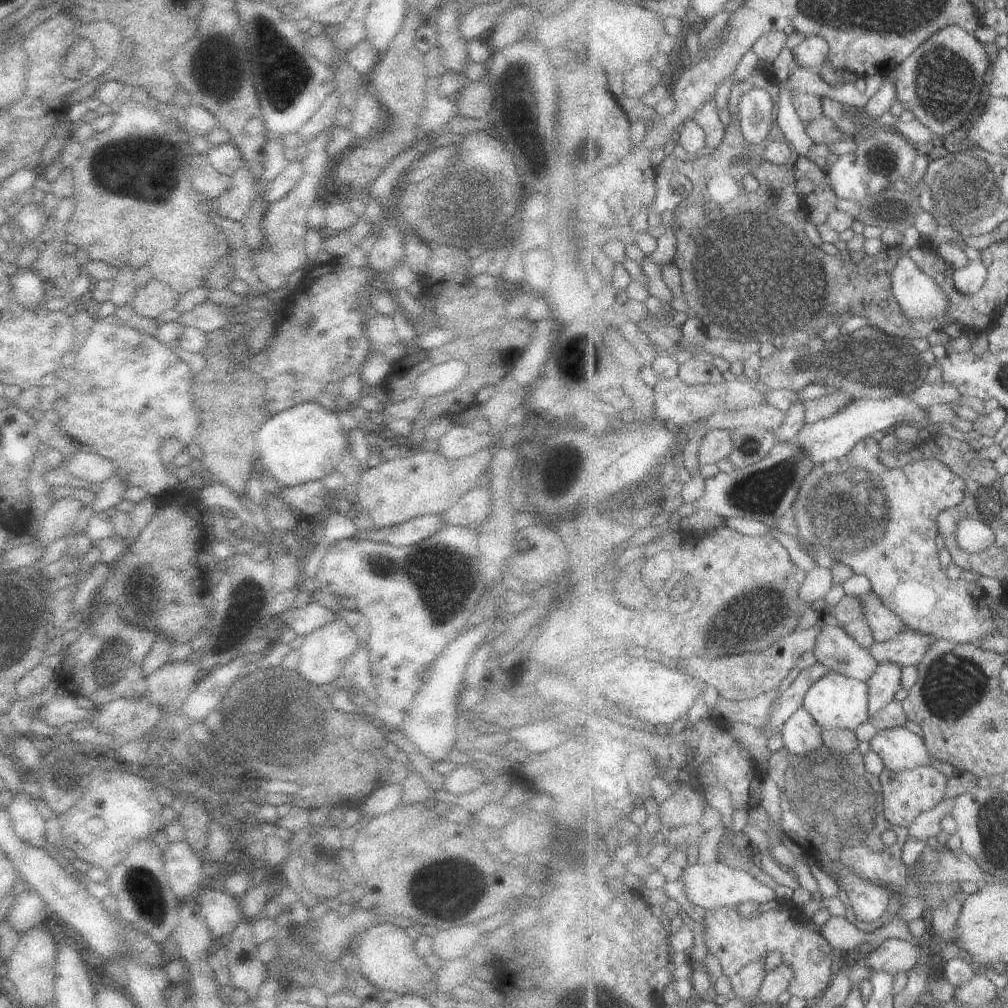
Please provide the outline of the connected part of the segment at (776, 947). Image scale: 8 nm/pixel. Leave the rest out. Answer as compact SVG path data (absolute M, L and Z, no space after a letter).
M792 901L779 902L776 909L762 912L757 918L746 918L738 908L724 907L706 914L704 942L723 966L723 974L731 981L754 961L770 958L772 953L782 953L783 962L794 969L794 978L789 992L792 996L804 998L814 1004L831 986L834 978L834 946L822 932L810 931L803 921L807 921L800 905Z

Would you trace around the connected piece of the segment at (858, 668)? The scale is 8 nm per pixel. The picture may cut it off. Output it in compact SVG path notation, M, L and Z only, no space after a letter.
M835 621L823 622L814 652L818 662L853 679L867 682L879 669L879 662L872 651L860 646L846 629Z

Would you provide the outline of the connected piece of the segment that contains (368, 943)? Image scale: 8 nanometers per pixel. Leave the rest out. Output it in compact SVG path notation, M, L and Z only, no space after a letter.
M390 922L376 924L365 930L358 939L360 944L355 955L360 972L376 988L380 990L388 988L388 990L394 990L396 994L406 994L406 992L418 994L418 986L426 986L428 980L432 978L434 970L428 968L430 964L426 964L426 960L422 960L422 957L418 958L418 954L414 952L414 940L410 940L404 928Z

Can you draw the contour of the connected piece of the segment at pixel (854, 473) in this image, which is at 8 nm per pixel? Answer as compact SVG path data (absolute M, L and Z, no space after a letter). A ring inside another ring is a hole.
M872 437L861 440L846 456L839 459L832 459L826 463L816 465L812 472L801 482L802 488L799 490L797 501L794 508L792 508L789 521L791 529L795 524L800 524L800 514L802 514L802 536L804 540L808 540L810 544L818 544L818 546L826 546L832 548L834 558L838 558L840 563L850 565L857 574L865 575L870 581L872 590L876 591L880 598L893 610L899 614L912 629L918 629L926 634L932 635L936 639L948 639L955 643L976 643L986 638L987 636L996 636L996 622L994 620L994 612L989 605L989 594L976 581L969 581L968 579L952 579L946 575L946 567L942 566L942 562L938 559L940 556L940 548L938 548L938 534L941 533L939 527L939 516L946 509L950 509L959 505L967 496L967 479L959 474L956 474L945 462L942 462L936 457L930 459L920 459L919 461L907 464L903 467L889 467L887 463L881 458L883 449L880 448L880 442ZM850 544L856 544L864 550L856 550L850 552Z

